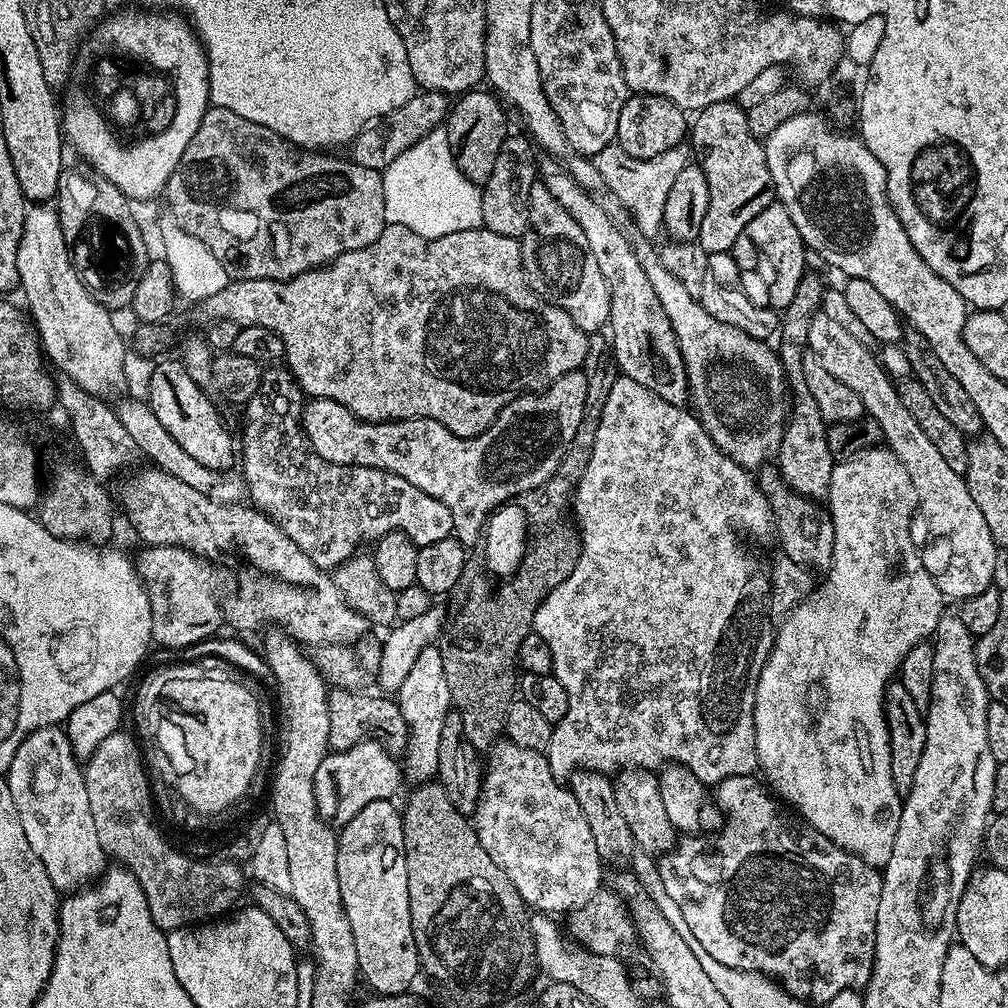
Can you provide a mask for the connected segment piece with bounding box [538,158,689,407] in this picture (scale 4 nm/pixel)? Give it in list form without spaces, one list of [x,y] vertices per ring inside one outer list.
[[[556,158],[541,159],[538,176],[546,190],[550,190],[554,198],[558,198],[562,210],[566,210],[566,214],[570,214],[570,218],[574,218],[574,222],[582,226],[582,234],[586,234],[586,242],[590,242],[590,250],[598,261],[598,270],[602,270],[602,278],[606,278],[606,286],[610,290],[608,324],[612,328],[612,356],[617,364],[615,367],[634,382],[654,390],[671,405],[683,407],[689,399],[688,371],[684,369],[684,359],[674,330],[662,306],[656,301],[641,259],[632,253],[627,238],[616,229],[607,210],[596,201],[599,199],[578,186],[567,167],[560,163]]]

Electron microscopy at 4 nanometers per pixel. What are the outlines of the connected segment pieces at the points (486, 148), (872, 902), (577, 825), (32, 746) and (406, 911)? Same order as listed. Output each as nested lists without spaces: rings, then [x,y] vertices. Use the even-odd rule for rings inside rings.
[[[473,90],[463,93],[460,100],[451,105],[446,129],[449,145],[452,147],[458,169],[470,182],[483,186],[494,171],[494,161],[498,159],[498,150],[502,150],[502,142],[510,135],[510,128],[504,121],[505,105],[491,91]]]
[[[755,775],[731,776],[715,785],[714,803],[719,808],[722,817],[722,827],[714,836],[716,845],[713,848],[704,848],[703,842],[700,841],[703,839],[681,839],[672,851],[664,853],[659,859],[660,884],[664,887],[669,902],[680,911],[681,921],[679,920],[679,923],[683,925],[687,935],[694,941],[695,947],[709,961],[712,959],[714,963],[721,964],[724,968],[733,968],[736,974],[758,972],[769,978],[775,978],[789,997],[801,1002],[809,1000],[812,1004],[826,1006],[830,1002],[830,998],[834,998],[834,994],[842,994],[847,988],[863,990],[868,987],[874,966],[878,902],[882,894],[884,878],[881,869],[870,866],[861,856],[855,856],[853,852],[842,850],[834,842],[830,842],[826,838],[826,834],[814,830],[808,824],[798,823],[797,817],[759,779],[757,779],[758,781],[756,779]]]
[[[501,738],[492,745],[486,756],[486,771],[482,776],[480,801],[474,813],[474,827],[482,850],[494,858],[494,866],[498,866],[498,870],[514,882],[514,890],[518,890],[525,905],[532,910],[537,908],[537,913],[569,914],[585,906],[602,888],[602,861],[591,837],[589,823],[574,794],[550,770],[543,751],[518,746],[507,738]]]
[[[53,726],[39,728],[31,732],[29,736],[25,736],[24,741],[18,746],[14,758],[8,764],[6,779],[10,786],[10,794],[14,794],[14,806],[18,806],[18,818],[22,818],[22,830],[26,833],[26,842],[30,842],[30,850],[34,850],[34,854],[38,854],[42,866],[46,866],[46,874],[50,874],[50,882],[56,887],[57,893],[71,894],[85,887],[89,882],[95,881],[105,871],[106,863],[104,864],[104,860],[106,861],[106,853],[104,847],[98,842],[98,830],[94,827],[94,814],[90,814],[90,794],[86,794],[84,770],[81,761],[70,746],[67,731],[63,727]]]
[[[379,800],[370,802],[370,806],[362,806],[348,824],[339,829],[336,845],[338,846],[338,890],[342,890],[342,906],[346,906],[346,918],[350,918],[350,930],[354,933],[354,950],[358,950],[358,966],[363,983],[373,988],[372,992],[382,995],[402,995],[407,993],[415,982],[416,975],[421,975],[420,955],[418,946],[414,942],[414,930],[410,922],[410,886],[406,878],[406,850],[404,849],[404,818],[401,809],[395,808],[392,800]]]

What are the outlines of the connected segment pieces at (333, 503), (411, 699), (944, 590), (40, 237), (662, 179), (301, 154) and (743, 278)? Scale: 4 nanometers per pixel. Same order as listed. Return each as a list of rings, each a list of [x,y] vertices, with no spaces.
[[[270,366],[263,371],[254,398],[242,408],[242,475],[251,503],[266,512],[314,566],[334,570],[357,555],[356,547],[367,537],[377,540],[386,533],[402,531],[421,548],[453,535],[450,510],[400,475],[378,468],[342,466],[318,455],[308,444],[301,422],[305,403],[304,391],[285,367]]]
[[[426,647],[414,661],[414,666],[398,693],[402,718],[408,723],[408,750],[402,757],[402,768],[412,782],[428,782],[438,770],[438,746],[442,742],[442,726],[453,707],[450,686],[446,686],[446,670],[442,670],[439,647]]]
[[[823,312],[815,314],[810,324],[808,348],[824,370],[838,382],[850,386],[862,402],[865,413],[878,422],[881,437],[887,438],[887,447],[900,459],[910,482],[916,491],[919,515],[924,515],[928,527],[928,545],[923,545],[920,560],[925,570],[934,578],[938,590],[949,601],[959,602],[982,590],[993,587],[996,576],[998,549],[982,510],[978,510],[963,475],[950,467],[950,462],[938,454],[930,438],[926,438],[922,426],[918,426],[914,414],[902,406],[899,387],[879,362],[879,357],[868,350],[869,345],[849,334],[838,322]]]
[[[32,206],[25,211],[24,229],[18,246],[18,272],[20,274],[19,291],[24,291],[28,299],[27,311],[38,331],[42,352],[57,364],[59,371],[73,379],[82,390],[103,398],[110,397],[112,391],[124,383],[123,358],[126,353],[124,340],[112,321],[113,313],[95,300],[86,290],[82,278],[72,264],[72,255],[68,252],[66,238],[62,234],[60,218],[52,206]]]
[[[613,142],[607,144],[594,157],[598,174],[602,174],[605,189],[632,215],[636,228],[644,236],[661,235],[664,227],[664,211],[666,197],[670,195],[670,186],[674,186],[674,178],[682,174],[682,170],[690,162],[690,152],[681,146],[666,150],[666,154],[658,154],[658,158],[630,158],[626,150]]]
[[[215,106],[209,107],[208,113],[202,118],[194,138],[190,138],[190,146],[182,154],[182,158],[176,167],[176,173],[168,179],[166,197],[168,196],[168,208],[171,219],[186,230],[198,242],[202,242],[222,262],[229,280],[292,280],[298,274],[309,272],[311,268],[322,268],[330,261],[336,260],[344,252],[362,250],[362,246],[370,246],[378,234],[382,234],[386,218],[386,202],[383,198],[383,175],[381,169],[358,166],[350,158],[339,160],[324,150],[302,148],[298,144],[292,144],[286,138],[274,134],[266,126],[258,126],[258,122],[250,122],[250,118],[242,118],[242,114],[234,114],[234,110],[226,110]]]
[[[778,202],[766,206],[766,210],[738,234],[738,242],[734,242],[731,253],[740,271],[740,288],[750,302],[759,308],[773,310],[786,309],[794,302],[794,290],[798,290],[798,282],[806,275],[806,249],[802,234],[798,234],[798,226],[794,226],[794,218],[790,218],[786,206]]]

